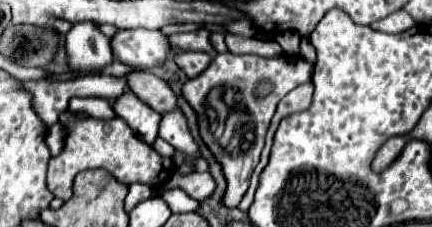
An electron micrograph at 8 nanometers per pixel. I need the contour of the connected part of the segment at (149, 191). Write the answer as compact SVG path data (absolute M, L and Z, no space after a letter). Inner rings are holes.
M138 183L130 185L130 191L126 195L126 211L130 211L136 203L140 203L140 201L152 197L152 195L154 195L154 189L148 187L148 185L138 185Z

